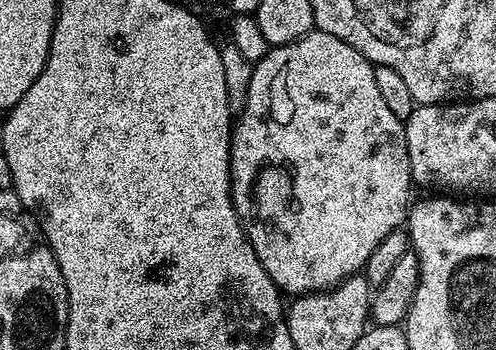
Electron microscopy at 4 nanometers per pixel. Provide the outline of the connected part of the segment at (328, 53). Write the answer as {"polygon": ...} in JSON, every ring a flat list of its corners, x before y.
{"polygon":[[312,31,306,33,301,39,297,39,293,43,285,43,284,45,276,45,266,50,268,53,264,55,260,61,254,62,255,70,253,71,253,79,249,79,249,95,242,113,238,114,237,120,233,125,231,135,231,198,235,204,235,210,239,216,239,222,243,224,243,232,247,235,247,242,253,247,253,251,257,255,257,259,261,259,261,263,265,267,265,271,269,275,269,279,273,279,273,283,278,287,280,294,302,295,305,293,321,293,325,289,333,289,345,279,356,276,366,266,369,255,373,255,373,251,377,248,377,243,381,243,381,239,385,239,385,235,389,235,394,229,400,228,407,220,407,214,413,204,413,196,411,197,411,189,413,190,413,182,411,180,411,168,409,167,409,155,407,154,407,140,405,139,405,124,397,119,397,115,393,115,393,111,389,111,389,107,385,103,385,98,381,96,381,91,377,87,377,75,375,74,375,66,371,64,369,59,365,59,365,55,361,55,361,51,357,51,353,47,349,47,349,43,345,43,341,39,337,39,337,35,329,35]]}

